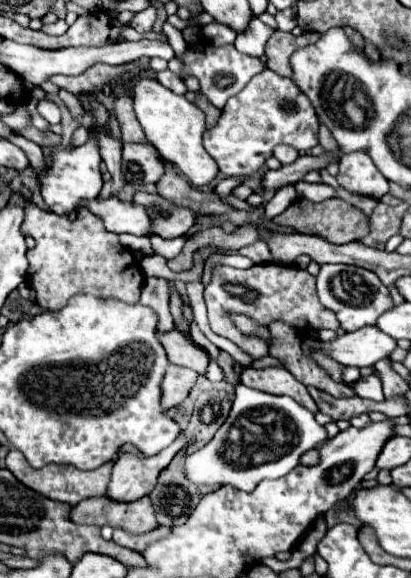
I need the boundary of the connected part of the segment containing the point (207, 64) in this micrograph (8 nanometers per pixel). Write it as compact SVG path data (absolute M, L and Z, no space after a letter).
M195 43L187 49L187 53L181 57L181 61L185 63L185 69L181 73L181 77L187 75L195 75L199 79L201 85L201 93L219 109L225 107L227 99L237 95L253 75L261 73L265 69L265 63L261 63L257 57L249 57L239 53L233 45L225 45L225 47L213 47L209 43Z

